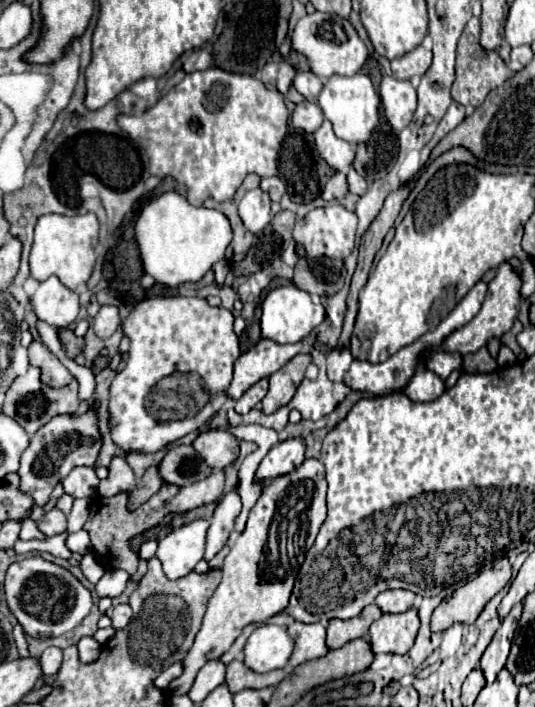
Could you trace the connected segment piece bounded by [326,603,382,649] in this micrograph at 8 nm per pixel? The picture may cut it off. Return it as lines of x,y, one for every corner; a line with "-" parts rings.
376,603
364,607
364,611
352,619
330,619
326,631
326,645
328,649
338,649
342,645
346,645
352,639
364,637
368,633
368,627
382,615
380,607

